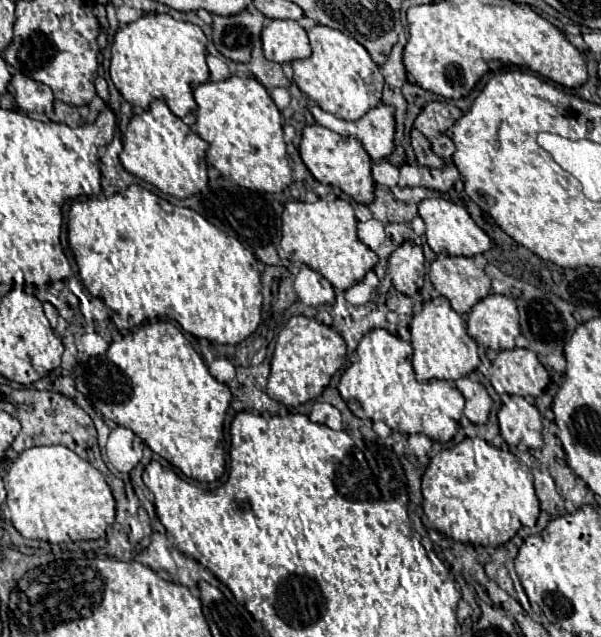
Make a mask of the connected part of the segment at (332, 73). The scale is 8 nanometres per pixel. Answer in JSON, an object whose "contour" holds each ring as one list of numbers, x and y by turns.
{"contour":[[315,25,309,31,309,41,313,55,301,61,293,61,291,67,295,71,293,81,311,101,315,101,323,111,329,111,335,117,347,121,357,121,363,117,363,113,379,105,383,77,363,45,345,33,323,25]]}

